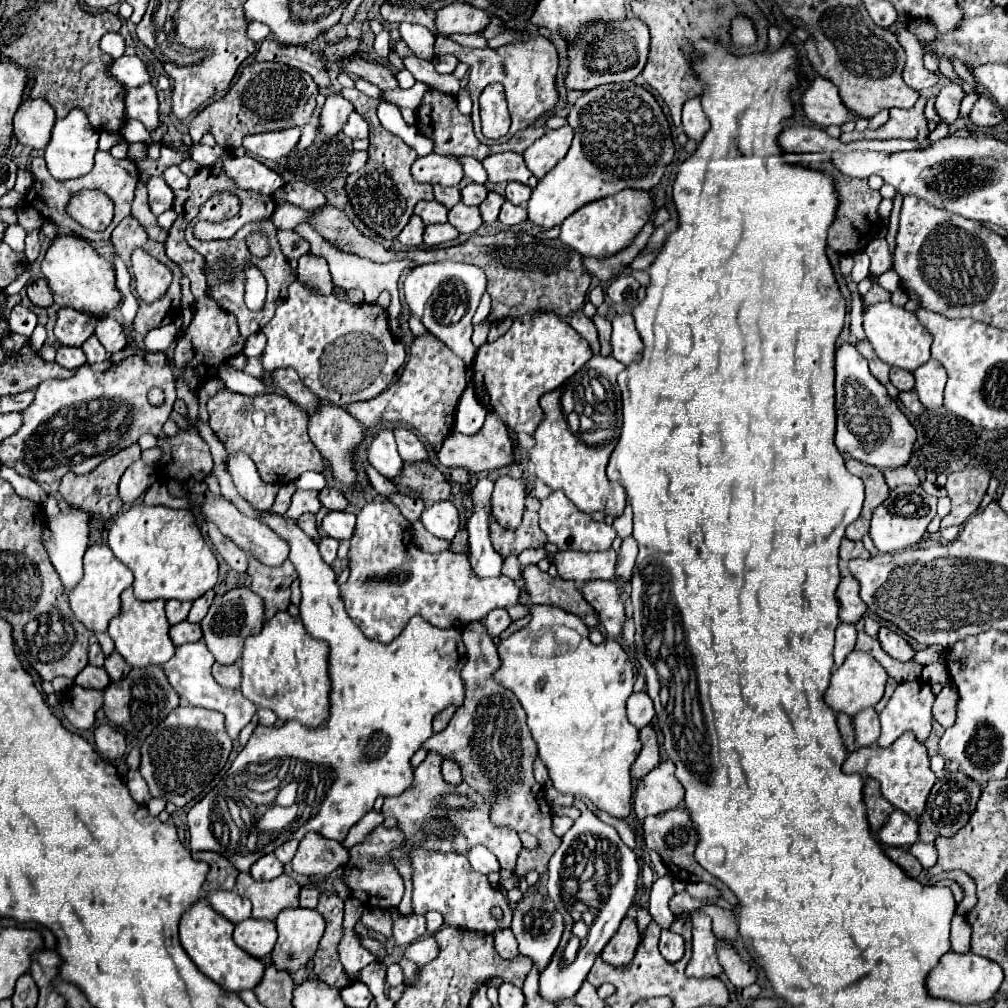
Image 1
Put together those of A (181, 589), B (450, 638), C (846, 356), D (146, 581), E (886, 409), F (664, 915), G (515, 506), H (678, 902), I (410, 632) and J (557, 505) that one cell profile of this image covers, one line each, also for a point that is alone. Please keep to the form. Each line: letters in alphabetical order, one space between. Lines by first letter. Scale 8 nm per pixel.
A D
B I
C E
F
G
H
J

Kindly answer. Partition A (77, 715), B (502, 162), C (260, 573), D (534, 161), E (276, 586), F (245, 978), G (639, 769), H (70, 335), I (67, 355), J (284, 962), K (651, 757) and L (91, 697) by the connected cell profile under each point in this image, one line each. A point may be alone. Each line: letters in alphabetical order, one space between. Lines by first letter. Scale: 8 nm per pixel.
A L
B
C E
D
F
G K
H
I
J

